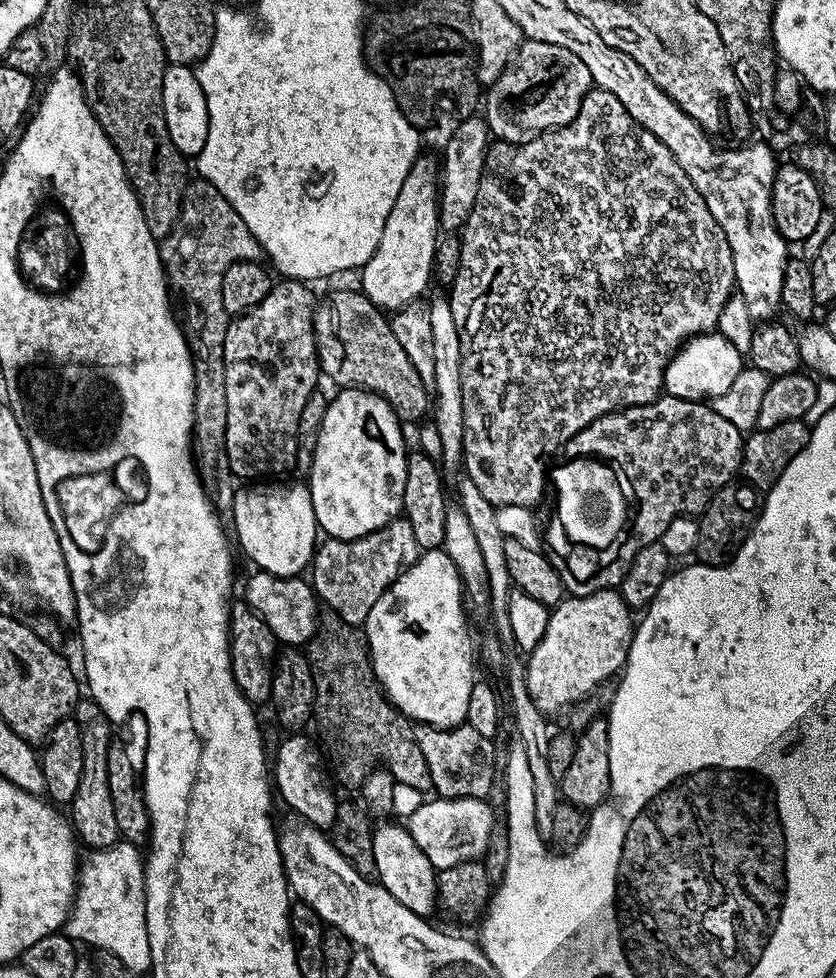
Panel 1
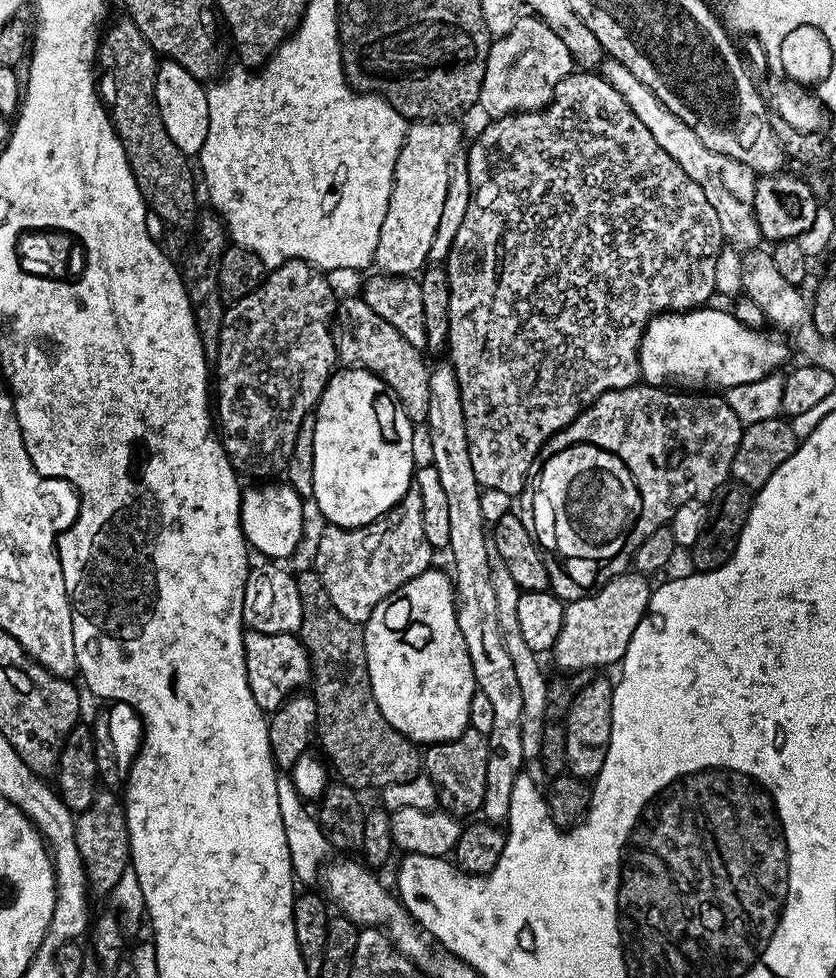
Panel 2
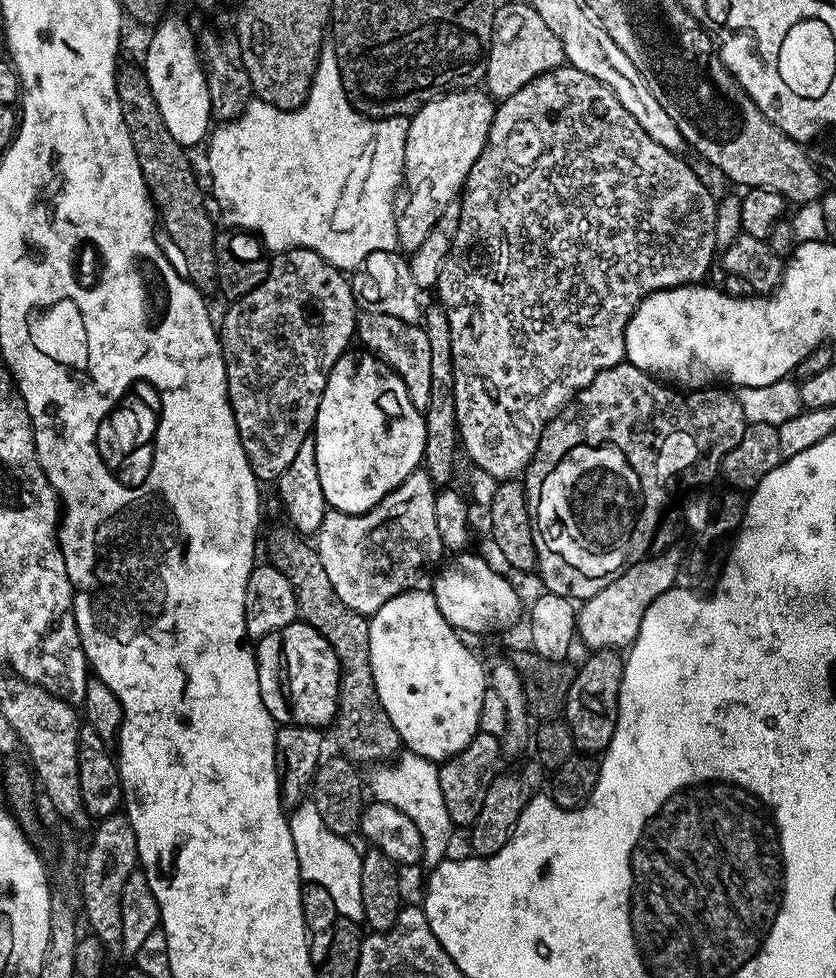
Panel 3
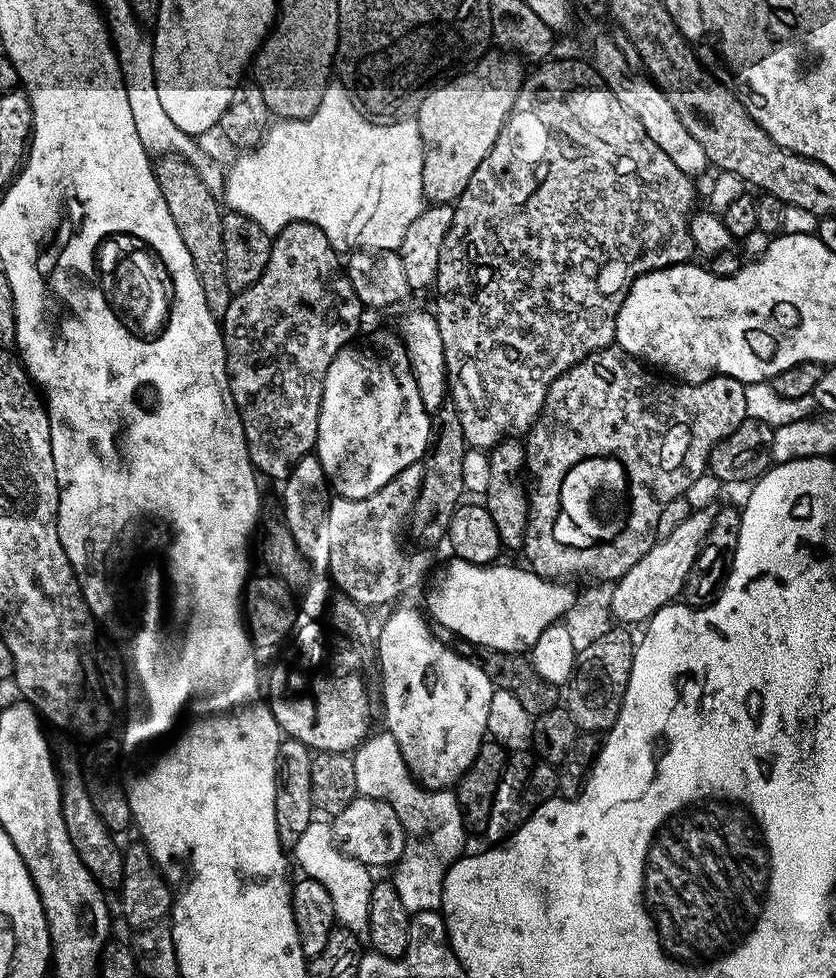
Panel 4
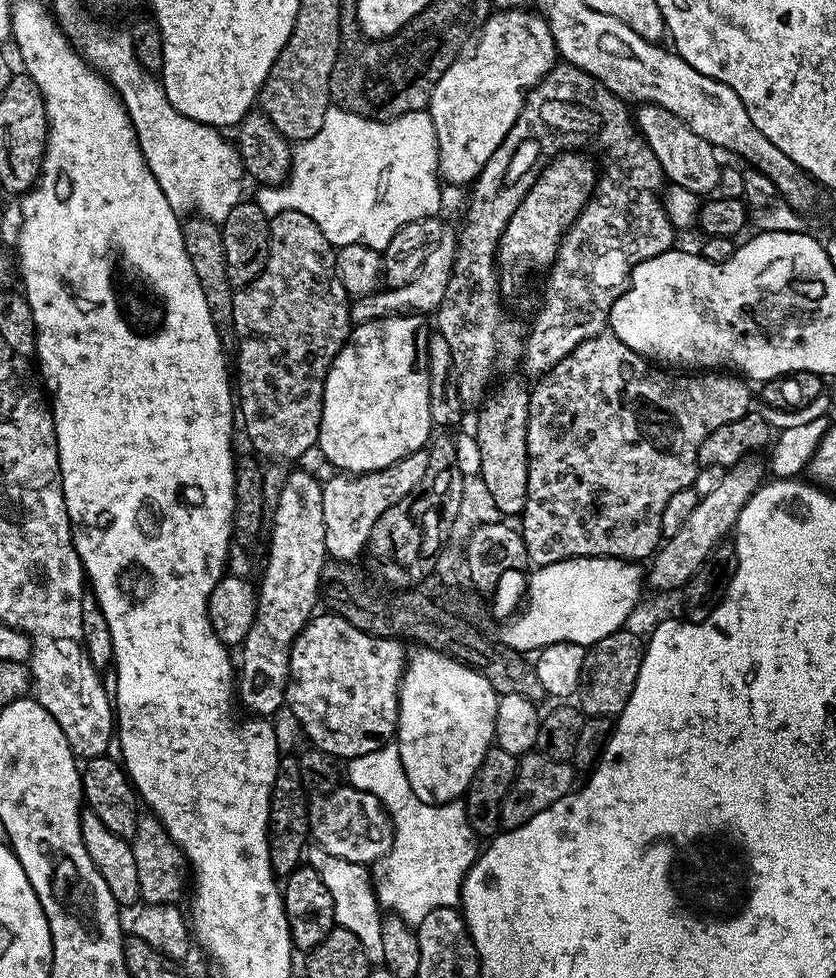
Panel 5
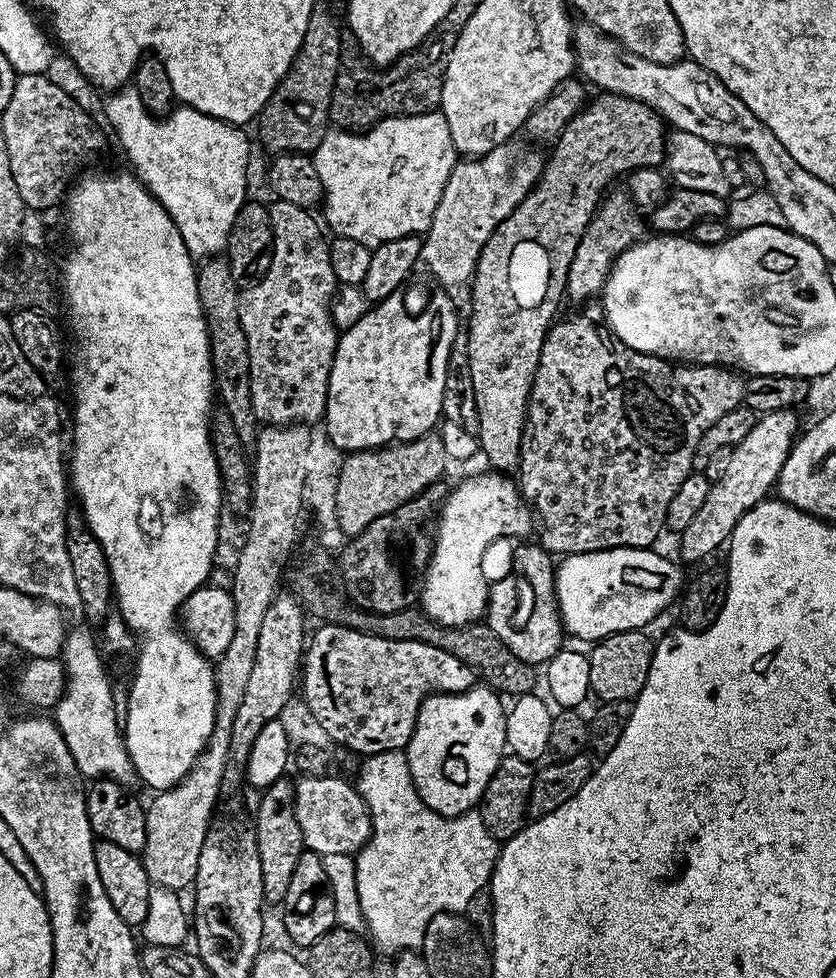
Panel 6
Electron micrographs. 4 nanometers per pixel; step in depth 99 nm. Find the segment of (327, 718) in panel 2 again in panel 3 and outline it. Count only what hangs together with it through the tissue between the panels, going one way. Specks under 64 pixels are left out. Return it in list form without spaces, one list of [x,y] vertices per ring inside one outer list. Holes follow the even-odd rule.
[[[288,526],[283,527],[269,534],[266,560],[286,574],[286,582],[290,582],[294,590],[299,619],[314,626],[314,630],[330,642],[340,663],[340,696],[336,699],[334,721],[339,755],[357,766],[376,766],[391,761],[401,751],[402,745],[398,730],[394,730],[394,722],[390,722],[374,686],[374,670],[370,666],[369,617],[350,610],[350,606],[334,594],[334,586],[330,586],[330,577],[326,575],[322,558],[318,558],[315,547],[309,541],[307,544],[301,533]]]

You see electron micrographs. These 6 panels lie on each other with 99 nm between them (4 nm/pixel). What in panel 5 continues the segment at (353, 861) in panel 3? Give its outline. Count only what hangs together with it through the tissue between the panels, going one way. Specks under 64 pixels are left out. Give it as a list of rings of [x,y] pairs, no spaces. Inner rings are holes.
[[[311,845],[306,852],[309,867],[315,869],[334,901],[335,925],[350,930],[362,942],[364,948],[378,948],[382,944],[382,908],[376,898],[371,871],[365,864],[347,862],[337,858],[320,845]]]

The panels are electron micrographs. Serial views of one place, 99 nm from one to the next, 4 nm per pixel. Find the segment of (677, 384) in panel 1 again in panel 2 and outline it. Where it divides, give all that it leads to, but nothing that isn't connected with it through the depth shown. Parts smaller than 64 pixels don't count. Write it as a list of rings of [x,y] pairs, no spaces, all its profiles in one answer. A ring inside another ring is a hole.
[[[701,306],[699,308],[691,309],[687,312],[666,312],[658,316],[653,316],[652,321],[649,322],[644,328],[644,337],[640,339],[640,375],[643,383],[653,386],[664,386],[669,382],[668,376],[672,380],[677,380],[680,384],[721,384],[721,389],[728,389],[734,386],[740,386],[742,383],[754,382],[758,377],[758,374],[765,371],[764,360],[768,360],[772,356],[772,348],[776,348],[780,344],[781,337],[767,336],[767,331],[756,331],[754,329],[747,328],[742,322],[736,318],[731,311],[723,312],[720,308],[712,308],[713,306]]]

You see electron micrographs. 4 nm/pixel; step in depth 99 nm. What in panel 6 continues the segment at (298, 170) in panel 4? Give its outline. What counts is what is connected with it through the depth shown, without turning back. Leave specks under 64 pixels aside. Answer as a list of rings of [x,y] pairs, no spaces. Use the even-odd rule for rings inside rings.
[[[439,110],[421,116],[392,116],[367,130],[330,130],[311,157],[324,187],[322,209],[327,227],[332,227],[336,236],[354,238],[354,242],[369,246],[427,232],[438,198],[442,198],[442,190],[446,190],[446,182],[458,162],[450,128]]]

